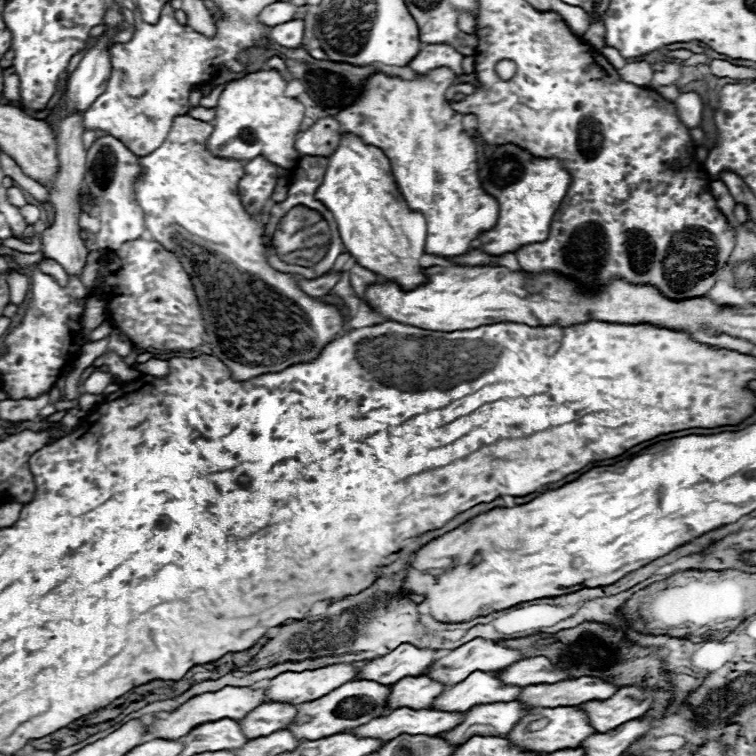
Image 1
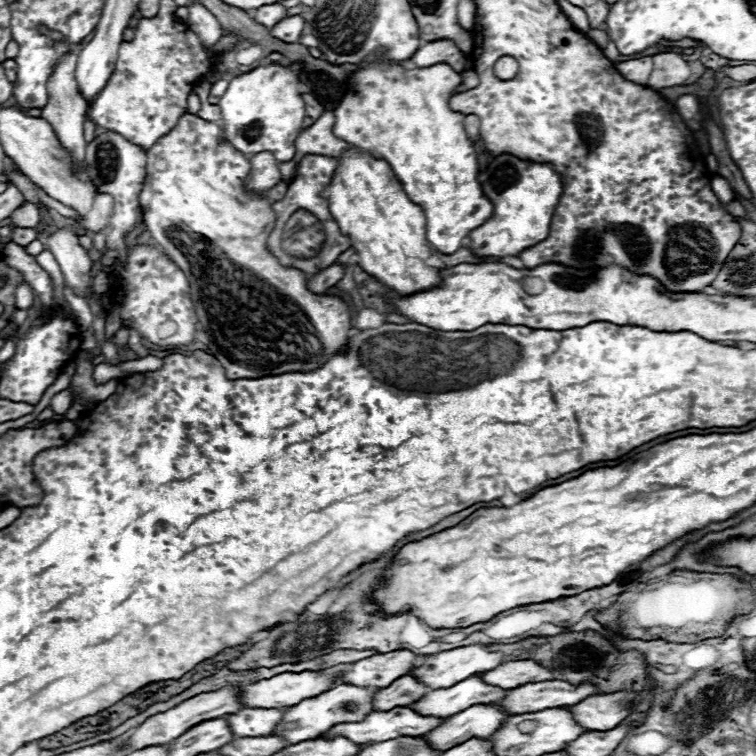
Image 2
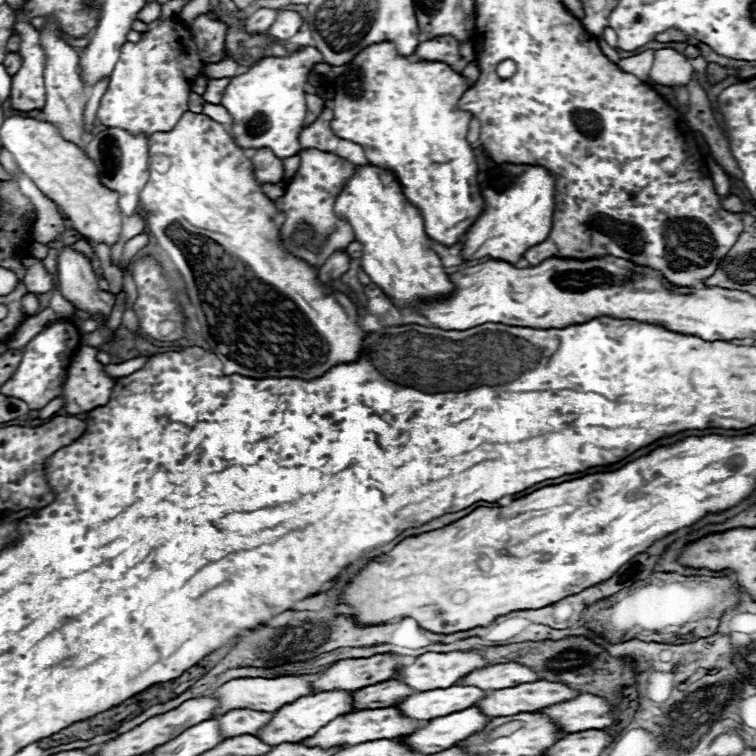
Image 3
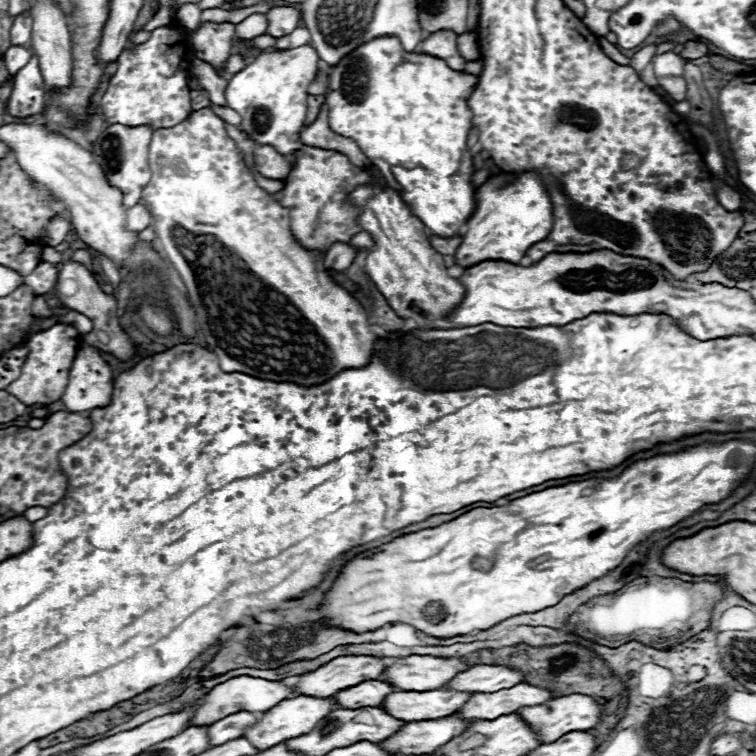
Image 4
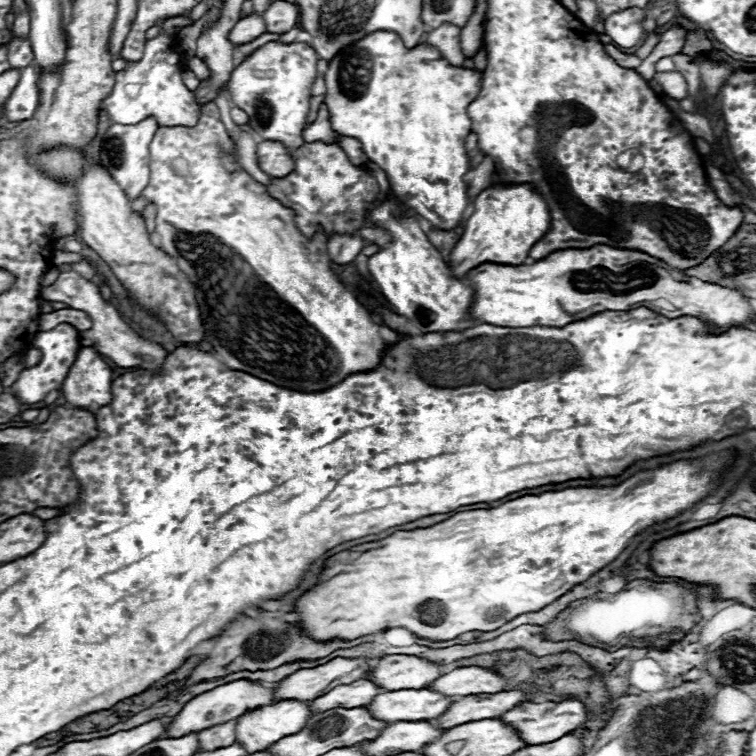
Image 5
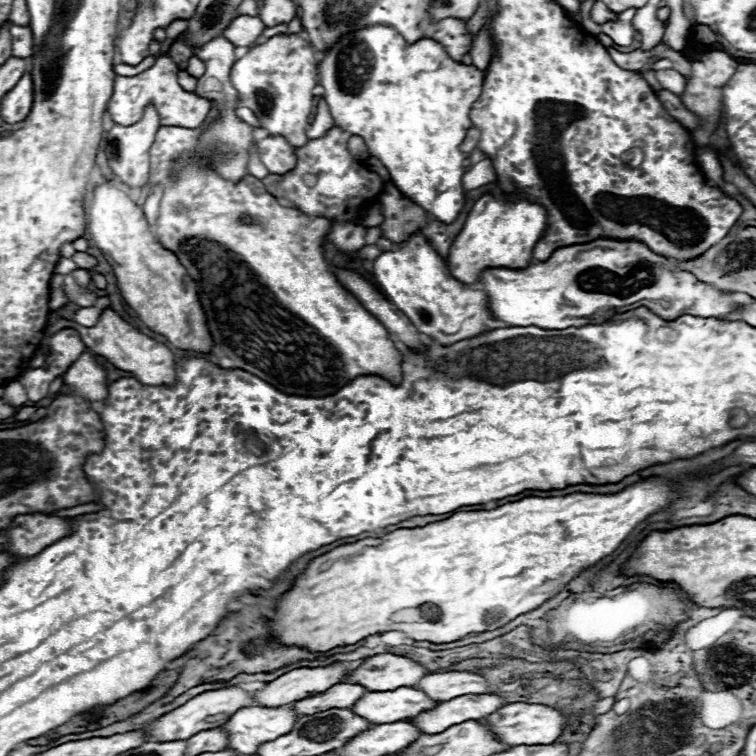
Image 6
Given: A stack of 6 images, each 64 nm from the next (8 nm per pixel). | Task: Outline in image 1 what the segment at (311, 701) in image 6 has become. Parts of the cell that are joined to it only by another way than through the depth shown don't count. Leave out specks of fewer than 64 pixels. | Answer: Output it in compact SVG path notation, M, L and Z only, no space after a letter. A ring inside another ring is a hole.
M406 676L398 680L388 696L388 708L426 708L444 690L440 682L432 682L428 676Z

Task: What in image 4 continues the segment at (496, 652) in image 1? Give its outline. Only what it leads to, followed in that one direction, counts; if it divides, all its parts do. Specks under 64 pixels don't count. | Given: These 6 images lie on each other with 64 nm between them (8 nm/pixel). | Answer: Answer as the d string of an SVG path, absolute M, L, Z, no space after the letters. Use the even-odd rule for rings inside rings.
M406 656L396 658L386 672L382 672L380 680L394 684L398 690L436 690L442 688L452 676L470 668L462 658L434 658L434 656Z

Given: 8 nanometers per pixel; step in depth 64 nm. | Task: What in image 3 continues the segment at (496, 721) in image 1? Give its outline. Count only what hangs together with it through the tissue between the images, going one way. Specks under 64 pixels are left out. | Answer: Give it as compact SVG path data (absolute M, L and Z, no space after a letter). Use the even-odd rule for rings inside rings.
M472 706L462 712L454 712L454 714L448 714L442 718L428 720L422 728L418 728L410 736L404 736L402 740L416 752L436 754L436 752L442 752L442 750L454 746L456 742L464 740L466 736L480 732L488 722L490 722L490 718L486 718Z

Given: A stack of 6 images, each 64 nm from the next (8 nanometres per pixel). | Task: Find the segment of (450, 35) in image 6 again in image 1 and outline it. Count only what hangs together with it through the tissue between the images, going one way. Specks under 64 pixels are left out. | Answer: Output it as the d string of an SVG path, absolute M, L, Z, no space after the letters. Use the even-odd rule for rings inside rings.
M426 44L418 56L414 56L414 60L410 60L410 68L416 74L426 74L434 68L440 66L448 66L454 74L464 74L462 72L462 54L456 52L452 46L448 44Z

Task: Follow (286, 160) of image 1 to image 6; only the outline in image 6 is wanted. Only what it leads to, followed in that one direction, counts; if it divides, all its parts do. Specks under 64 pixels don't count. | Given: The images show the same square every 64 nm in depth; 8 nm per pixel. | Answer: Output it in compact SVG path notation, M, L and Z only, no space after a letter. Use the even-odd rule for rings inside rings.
M276 34L252 46L232 66L232 84L240 94L240 104L250 108L272 136L284 136L294 148L308 142L306 128L314 106L314 86L318 84L318 62L308 40L298 34Z

